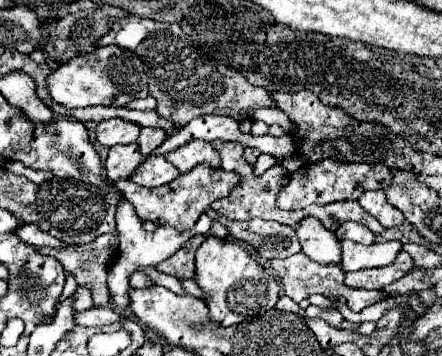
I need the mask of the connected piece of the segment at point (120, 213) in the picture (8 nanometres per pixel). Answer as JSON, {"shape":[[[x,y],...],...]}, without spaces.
{"shape":[[[121,199],[121,205],[117,207],[117,233],[119,233],[119,259],[113,265],[113,269],[109,271],[109,291],[111,291],[111,299],[117,305],[117,309],[121,313],[127,311],[129,305],[129,279],[135,273],[137,267],[141,265],[157,265],[161,261],[165,261],[167,257],[171,257],[183,243],[187,243],[191,237],[199,235],[199,233],[207,233],[211,227],[211,217],[207,213],[203,213],[199,217],[199,221],[195,223],[193,229],[187,231],[177,231],[173,227],[157,227],[153,233],[147,233],[141,225],[141,219],[137,217],[137,213],[133,213],[133,205],[129,205],[129,201]]]}

